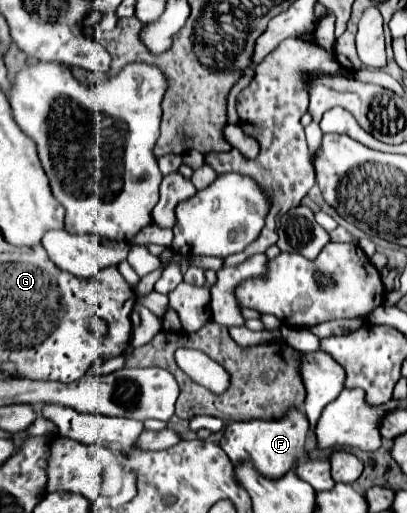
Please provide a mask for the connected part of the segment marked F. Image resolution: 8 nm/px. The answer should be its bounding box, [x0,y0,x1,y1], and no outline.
[221,407,309,479]

